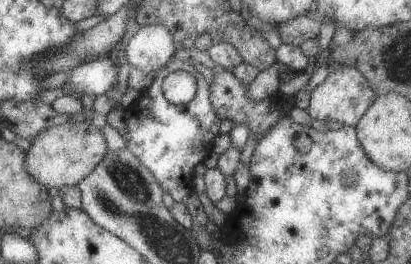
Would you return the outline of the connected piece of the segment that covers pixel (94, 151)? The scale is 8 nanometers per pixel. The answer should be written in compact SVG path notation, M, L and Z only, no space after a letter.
M67 122L38 133L31 140L30 149L25 152L24 171L46 188L76 186L94 167L102 161L108 147L101 129L85 122Z

